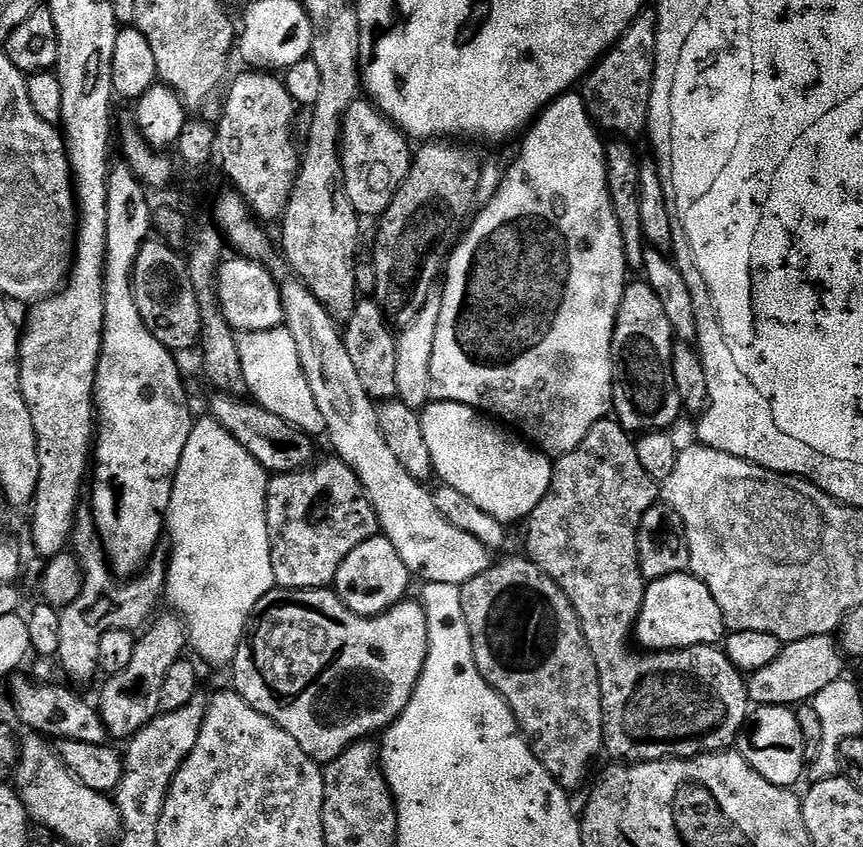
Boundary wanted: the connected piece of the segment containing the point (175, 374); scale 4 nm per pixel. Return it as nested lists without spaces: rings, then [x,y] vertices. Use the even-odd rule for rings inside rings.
[[[116,162],[108,169],[108,209],[106,210],[106,258],[104,259],[104,333],[102,334],[102,346],[100,347],[100,361],[96,367],[96,395],[94,397],[94,412],[98,417],[98,431],[94,436],[94,475],[90,480],[90,492],[92,488],[92,509],[90,515],[100,534],[100,542],[104,546],[104,555],[108,557],[109,565],[117,577],[132,578],[144,571],[146,565],[153,559],[152,551],[156,548],[160,536],[165,535],[165,516],[170,506],[171,490],[175,484],[176,471],[182,454],[186,449],[187,439],[190,438],[191,428],[194,423],[194,415],[188,409],[188,392],[184,389],[184,380],[180,377],[180,368],[176,365],[177,357],[154,334],[150,334],[146,322],[142,322],[142,314],[138,314],[138,302],[134,298],[132,289],[132,275],[134,264],[138,258],[138,252],[142,250],[144,243],[154,232],[154,208],[148,205],[149,193],[146,191],[144,181],[137,178],[132,167],[126,162]]]

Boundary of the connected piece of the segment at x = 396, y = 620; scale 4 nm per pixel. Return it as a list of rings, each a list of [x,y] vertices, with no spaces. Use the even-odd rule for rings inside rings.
[[[315,588],[309,592],[273,590],[262,597],[252,616],[248,619],[247,631],[244,633],[243,640],[237,647],[237,654],[230,665],[230,671],[232,671],[231,687],[243,700],[250,702],[250,706],[254,706],[254,710],[258,710],[258,714],[269,716],[279,728],[286,730],[286,734],[290,734],[290,738],[294,738],[294,742],[298,742],[298,746],[302,746],[302,750],[306,750],[306,754],[311,760],[315,760],[317,764],[323,766],[329,764],[334,758],[338,758],[338,754],[346,751],[351,744],[383,733],[404,713],[414,690],[418,686],[418,678],[424,669],[427,653],[428,627],[426,626],[426,614],[423,604],[415,599],[405,598],[399,604],[393,605],[387,612],[378,616],[360,616],[350,611],[335,591],[327,588]]]

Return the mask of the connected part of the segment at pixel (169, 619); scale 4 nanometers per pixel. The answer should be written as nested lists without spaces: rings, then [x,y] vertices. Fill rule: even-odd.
[[[176,614],[169,615],[157,615],[139,633],[134,646],[134,655],[131,662],[126,665],[126,670],[103,681],[105,684],[100,688],[98,711],[113,741],[131,740],[138,734],[138,730],[142,730],[142,726],[149,724],[161,713],[162,685],[166,674],[170,671],[170,666],[174,666],[174,662],[181,660],[189,647],[188,632],[184,622]]]

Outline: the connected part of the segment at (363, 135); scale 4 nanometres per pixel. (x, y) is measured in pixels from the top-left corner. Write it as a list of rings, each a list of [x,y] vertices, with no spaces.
[[[357,98],[352,103],[340,128],[340,161],[344,188],[359,217],[383,216],[410,174],[413,155],[409,137],[382,115],[379,108],[364,98]]]

